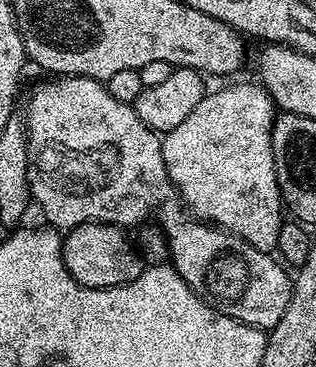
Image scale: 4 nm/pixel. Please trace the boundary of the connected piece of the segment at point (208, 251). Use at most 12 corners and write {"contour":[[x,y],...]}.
{"contour":[[99,79],[29,97],[28,190],[56,229],[156,215],[171,266],[251,327],[269,252],[189,214],[161,136]]}

